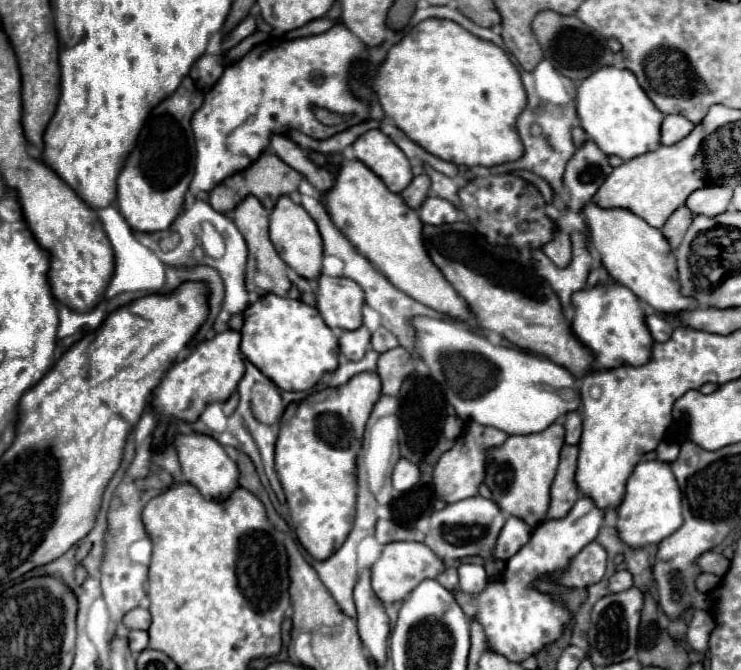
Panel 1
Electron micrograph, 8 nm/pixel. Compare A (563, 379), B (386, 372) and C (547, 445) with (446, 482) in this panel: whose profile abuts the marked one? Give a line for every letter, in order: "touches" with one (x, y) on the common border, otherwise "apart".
A: touches (489, 426)
B: apart
C: touches (484, 456)

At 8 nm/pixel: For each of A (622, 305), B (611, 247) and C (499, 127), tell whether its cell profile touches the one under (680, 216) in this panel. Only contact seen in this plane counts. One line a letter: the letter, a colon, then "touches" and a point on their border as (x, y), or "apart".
A: apart
B: touches (666, 240)
C: apart

